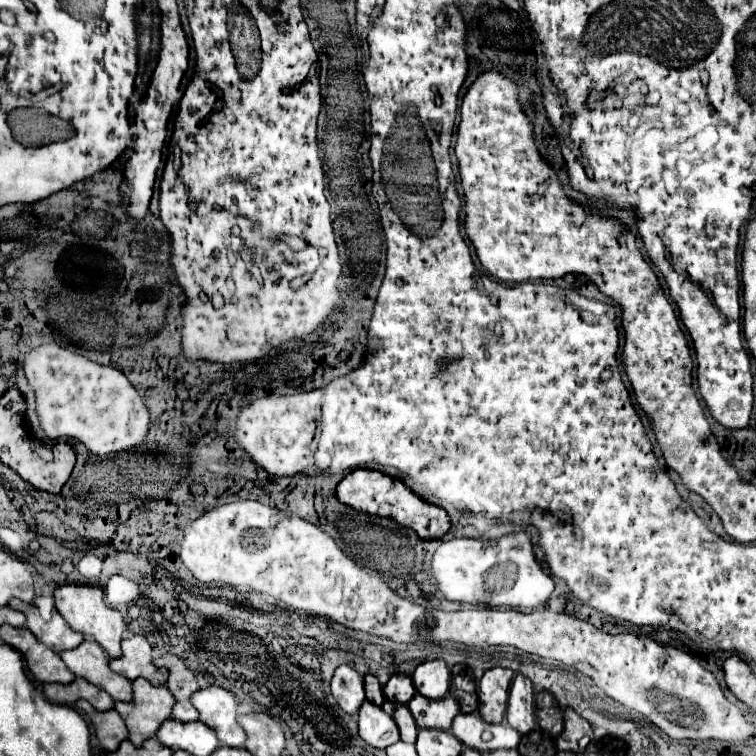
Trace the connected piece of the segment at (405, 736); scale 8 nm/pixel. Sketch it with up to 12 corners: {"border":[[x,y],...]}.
{"border":[[394,705],[392,713],[402,741],[414,743],[416,721],[406,705]]}

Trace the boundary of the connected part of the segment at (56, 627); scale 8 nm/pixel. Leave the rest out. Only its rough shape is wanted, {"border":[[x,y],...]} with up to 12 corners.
{"border":[[10,599],[26,615],[26,627],[56,653],[82,643],[60,613],[46,621],[34,605]]}

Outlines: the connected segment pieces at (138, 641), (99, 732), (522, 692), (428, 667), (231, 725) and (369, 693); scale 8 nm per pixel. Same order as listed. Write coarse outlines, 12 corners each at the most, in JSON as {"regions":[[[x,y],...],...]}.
{"regions":[[[142,635],[122,639],[110,669],[130,681],[164,685],[168,671],[152,665]],[[88,701],[74,707],[90,717],[106,751],[116,751],[128,729],[116,709],[96,711]],[[516,675],[506,721],[518,733],[536,729],[536,701],[528,677]],[[442,659],[416,667],[412,681],[420,695],[442,699],[450,671]],[[222,687],[190,697],[222,745],[244,747],[236,723],[236,699]],[[374,675],[364,677],[366,699],[384,703],[382,685]]]}

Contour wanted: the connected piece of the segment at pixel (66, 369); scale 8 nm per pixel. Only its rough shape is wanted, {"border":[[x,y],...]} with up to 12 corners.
{"border":[[56,343],[24,373],[48,439],[96,455],[146,439],[150,413],[116,367]]}

